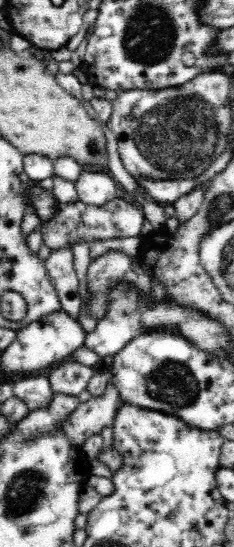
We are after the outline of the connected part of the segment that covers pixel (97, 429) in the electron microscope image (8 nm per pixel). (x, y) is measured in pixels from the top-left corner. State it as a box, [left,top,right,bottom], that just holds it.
[64,369,124,446]

